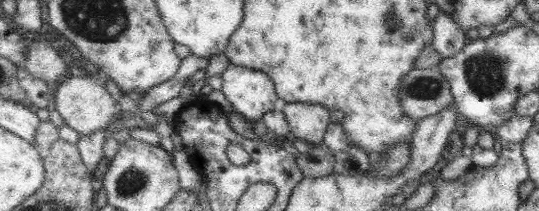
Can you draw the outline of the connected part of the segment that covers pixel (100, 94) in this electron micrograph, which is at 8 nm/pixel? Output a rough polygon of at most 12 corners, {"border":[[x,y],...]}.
{"border":[[67,76],[53,108],[79,136],[118,114],[106,83]]}

